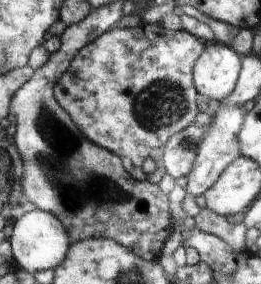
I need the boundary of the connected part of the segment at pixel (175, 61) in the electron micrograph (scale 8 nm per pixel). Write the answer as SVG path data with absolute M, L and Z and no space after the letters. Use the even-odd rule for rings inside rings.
M142 22L134 28L111 28L95 42L88 44L73 61L72 68L56 86L57 100L72 114L73 120L84 130L91 142L118 155L125 170L133 178L159 184L165 172L163 151L175 132L187 128L197 116L197 90L193 86L192 68L207 45L192 34L166 27L162 22ZM151 158L156 168L145 174L143 162Z

